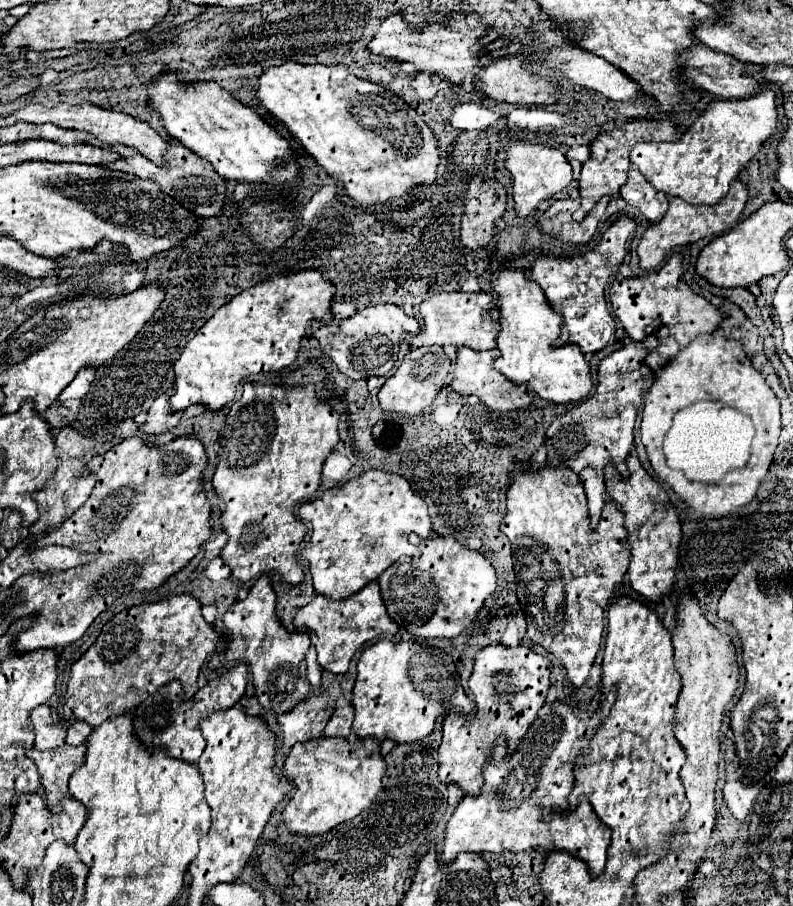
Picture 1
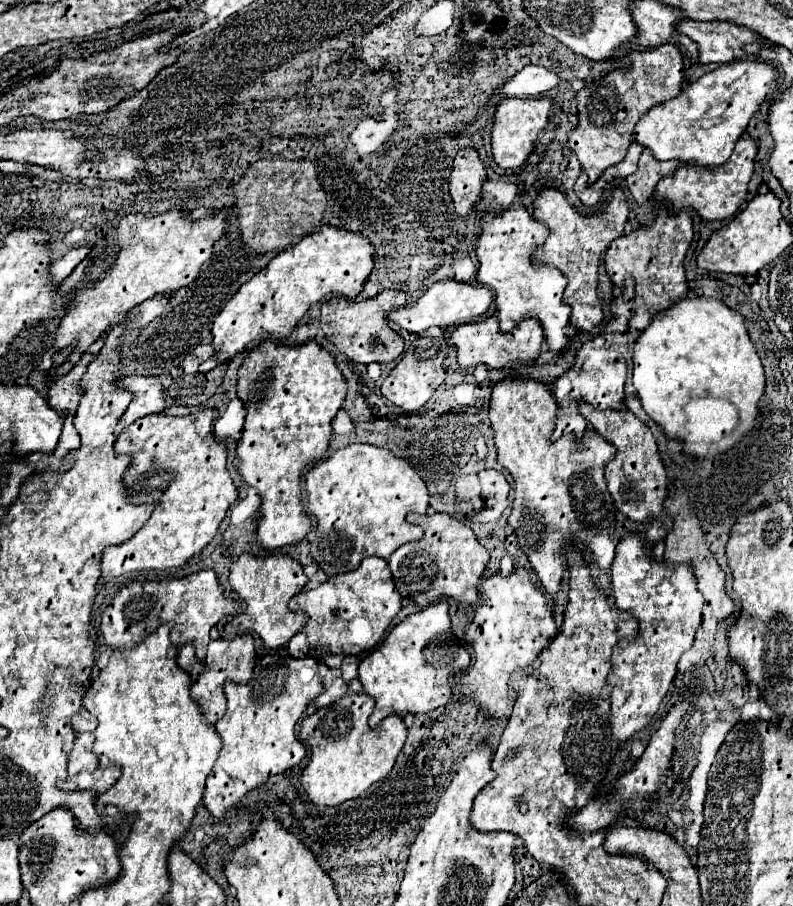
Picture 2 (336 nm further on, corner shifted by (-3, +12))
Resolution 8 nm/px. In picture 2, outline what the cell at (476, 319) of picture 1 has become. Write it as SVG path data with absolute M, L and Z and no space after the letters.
M442 280L432 284L416 304L390 312L390 320L396 322L402 330L408 330L414 334L424 332L432 326L440 326L442 330L448 330L448 328L456 328L460 324L474 322L476 318L480 318L492 304L492 300L494 300L494 294L486 286L472 286L472 284L456 282L456 280Z

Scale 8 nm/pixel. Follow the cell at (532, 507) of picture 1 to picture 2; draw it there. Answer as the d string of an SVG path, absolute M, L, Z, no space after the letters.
M506 378L494 386L492 400L490 400L490 422L494 430L494 444L498 448L498 462L514 478L514 504L512 504L512 514L508 518L508 524L514 528L518 536L518 544L528 556L544 590L550 596L556 596L562 590L562 576L564 576L562 548L568 544L586 546L592 558L596 560L596 564L600 566L600 570L608 572L616 554L616 540L614 540L616 508L606 486L604 466L616 456L616 448L596 432L584 436L580 444L576 444L572 436L564 436L552 442L550 436L556 424L554 396L548 386L530 382L530 380L514 382Z

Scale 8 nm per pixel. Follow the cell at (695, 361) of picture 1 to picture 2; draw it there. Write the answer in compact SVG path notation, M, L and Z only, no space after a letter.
M690 296L686 300L680 300L678 304L672 304L664 312L658 312L654 316L652 324L636 340L632 362L634 362L632 384L640 396L640 402L646 410L646 414L666 432L668 438L672 438L672 440L678 438L680 428L686 422L686 416L682 412L684 404L690 398L704 398L704 396L726 398L738 406L740 424L734 430L734 434L724 440L724 444L722 444L724 448L726 446L732 448L754 426L756 416L758 416L758 402L764 394L764 370L762 370L760 356L758 356L752 340L748 338L742 316L736 310L728 308L724 302L704 298L704 296L698 296L698 298Z

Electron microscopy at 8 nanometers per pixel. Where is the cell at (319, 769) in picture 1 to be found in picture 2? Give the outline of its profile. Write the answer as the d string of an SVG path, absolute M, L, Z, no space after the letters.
M348 692L334 704L312 712L300 724L302 744L310 750L310 762L300 776L300 784L316 806L338 806L352 800L392 770L408 730L400 716L388 716L372 730L368 726L372 708L374 700L368 694Z

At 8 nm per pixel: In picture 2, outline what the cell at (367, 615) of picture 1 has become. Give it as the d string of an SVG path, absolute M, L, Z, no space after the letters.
M368 556L356 570L328 578L318 588L296 594L290 600L290 610L304 612L310 620L288 642L288 650L294 658L312 656L326 666L340 668L344 656L374 648L400 608L402 598L392 584L388 562L378 556Z

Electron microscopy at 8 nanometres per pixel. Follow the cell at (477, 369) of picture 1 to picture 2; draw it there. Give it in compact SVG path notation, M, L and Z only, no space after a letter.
M496 316L484 318L480 322L472 322L472 324L462 324L452 332L452 344L456 344L458 348L458 364L462 368L476 368L480 364L492 370L506 370L506 368L512 370L520 366L530 366L538 360L542 342L544 342L542 328L540 324L536 324L536 320L532 320L532 316L524 318L510 332L502 332L498 328Z

